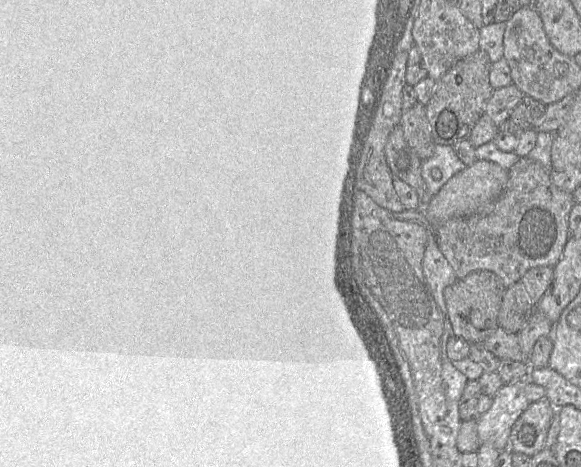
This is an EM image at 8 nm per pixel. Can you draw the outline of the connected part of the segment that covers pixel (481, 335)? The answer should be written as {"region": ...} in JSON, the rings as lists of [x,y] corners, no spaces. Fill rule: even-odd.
{"region":[[[473,271],[444,290],[444,298],[454,335],[469,343],[484,341],[499,327],[498,314],[506,287],[494,272]]]}

